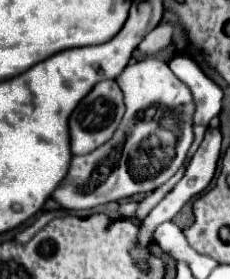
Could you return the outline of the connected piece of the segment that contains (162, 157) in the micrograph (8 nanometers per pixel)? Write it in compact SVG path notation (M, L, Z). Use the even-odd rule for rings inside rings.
M146 57L128 65L116 77L116 83L124 93L126 113L114 135L96 151L72 155L66 177L52 193L52 199L64 209L92 209L138 193L150 193L178 171L192 145L192 97L166 63ZM92 173L94 183L88 183Z

